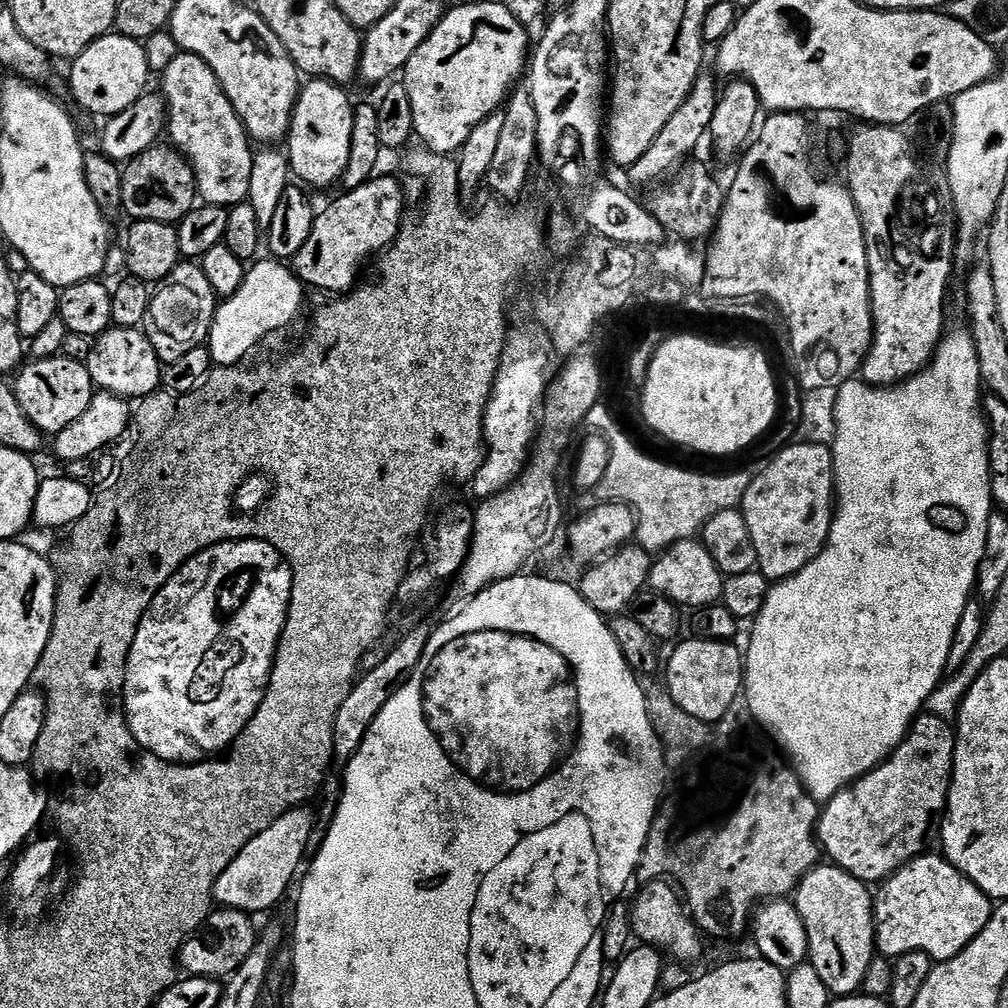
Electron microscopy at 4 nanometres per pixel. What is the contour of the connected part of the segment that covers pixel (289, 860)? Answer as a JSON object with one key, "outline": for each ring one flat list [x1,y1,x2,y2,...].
{"outline":[[292,812,282,814,282,818,274,822,274,826,262,830,262,834,255,836,240,851,238,858,234,858,234,862,230,862,226,870,222,870,214,889,214,900,219,907,257,914,256,912,264,912,267,908,274,907,287,894,292,879,294,884,305,863,304,854,309,851,308,843,311,840,308,830,292,832,293,818]]}

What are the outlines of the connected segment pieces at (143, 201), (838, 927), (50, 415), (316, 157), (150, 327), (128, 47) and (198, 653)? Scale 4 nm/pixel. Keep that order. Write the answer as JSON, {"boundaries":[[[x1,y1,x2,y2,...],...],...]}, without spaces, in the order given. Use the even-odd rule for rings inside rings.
{"boundaries":[[[160,147,147,148,140,156,127,161,122,172,122,208,132,215,133,221,157,220,175,225,197,207,196,173,175,147]],[[821,862,805,874,794,893,794,903,805,923,809,936,810,963,818,970,818,978,826,982,833,997,855,996,865,987,873,971,872,959,878,956,876,946,876,918,874,915,874,896,868,893,869,885,850,874,844,868,838,868,831,862]],[[66,355,42,356,25,363,15,373,16,397,30,422,44,434,55,434,70,426,90,406,94,385,88,373,87,363,71,360],[16,379,16,380,15,380],[49,432,49,433,48,433]],[[312,78,301,87,296,97,296,108,292,111,292,122,286,137,286,159,290,172,305,185,332,184,343,177,348,169,348,159,352,153,352,127,354,126,354,104,348,101,348,96,341,85,327,78]],[[184,267,175,268,168,279,157,287,160,289,152,292,152,301,148,307,146,331,157,352,161,354,167,354,168,351,179,354,201,347,208,339,218,307,216,291,210,286,203,267]],[[109,34,95,40,88,49,75,57,72,64,72,96,88,112,111,118,129,108,145,95,150,77,144,45,128,36]],[[224,544,209,547,190,558,172,576,172,579,161,588,152,600,138,630,134,634,134,642,130,646,128,665,124,675,122,691,122,708,126,713,128,728,135,736,135,743,145,753,156,756,169,764,199,764,213,754,223,753,231,749,236,739,244,732,244,727,254,718,258,706,264,700,268,690,268,681,272,678,272,669,276,662,276,648,280,645,280,635,288,617,288,603,292,593,292,568,284,555,268,544]]]}

